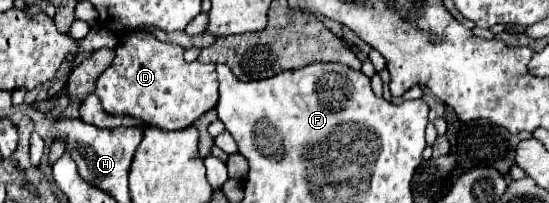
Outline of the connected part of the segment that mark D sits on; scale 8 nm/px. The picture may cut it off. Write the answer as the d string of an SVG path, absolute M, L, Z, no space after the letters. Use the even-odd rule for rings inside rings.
M151 32L127 34L117 48L113 64L99 76L95 88L109 114L133 116L161 130L183 130L217 106L215 64L185 62L181 46L159 42Z

